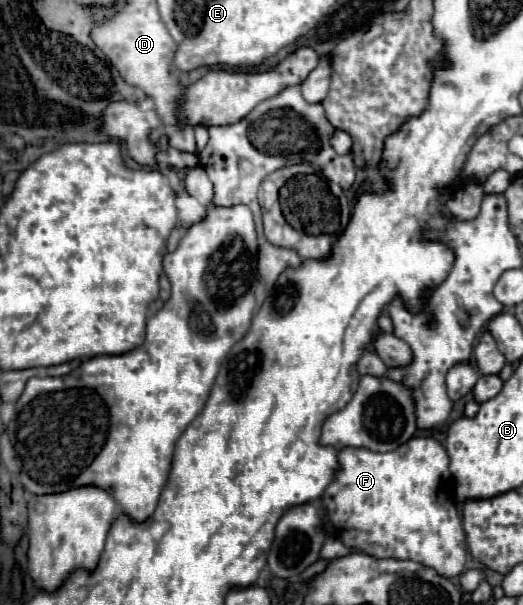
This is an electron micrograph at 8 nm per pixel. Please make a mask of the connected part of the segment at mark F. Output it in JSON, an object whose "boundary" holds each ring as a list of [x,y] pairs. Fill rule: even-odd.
{"boundary":[[[413,437],[389,453],[347,447],[339,451],[339,463],[341,469],[337,471],[335,481],[325,489],[323,505],[329,521],[339,533],[339,539],[347,547],[357,547],[373,557],[411,559],[435,569],[443,577],[457,577],[463,573],[467,559],[467,537],[459,521],[459,511],[451,501],[453,495],[447,489],[449,457],[439,441],[431,437]]]}

